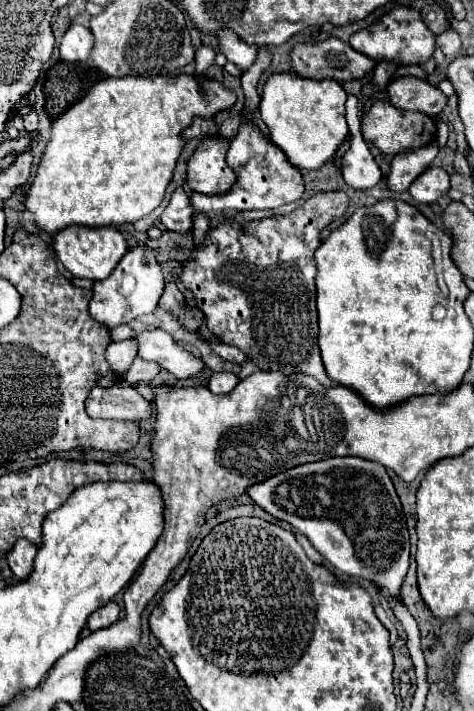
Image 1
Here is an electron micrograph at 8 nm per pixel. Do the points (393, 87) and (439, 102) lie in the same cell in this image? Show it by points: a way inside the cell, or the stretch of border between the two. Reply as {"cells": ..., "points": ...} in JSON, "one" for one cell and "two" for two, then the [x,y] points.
{"cells":"one","points":[[438,95]]}

